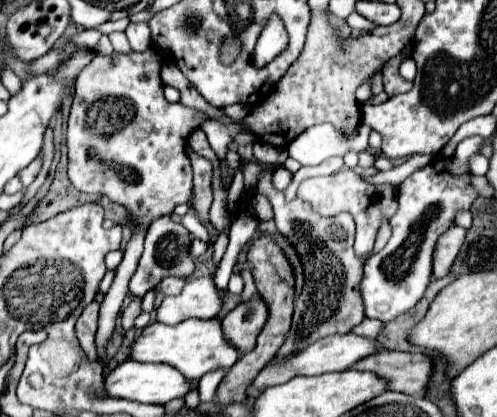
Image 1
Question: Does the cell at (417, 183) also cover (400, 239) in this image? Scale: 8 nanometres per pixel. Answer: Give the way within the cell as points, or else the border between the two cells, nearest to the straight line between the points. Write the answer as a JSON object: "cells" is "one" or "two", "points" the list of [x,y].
{"cells":"one","points":[[418,205],[404,228]]}

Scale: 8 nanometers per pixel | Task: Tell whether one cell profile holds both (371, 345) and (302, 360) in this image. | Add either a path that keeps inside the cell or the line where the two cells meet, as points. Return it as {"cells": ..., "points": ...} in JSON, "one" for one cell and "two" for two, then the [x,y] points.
{"cells":"one","points":[[348,355]]}

